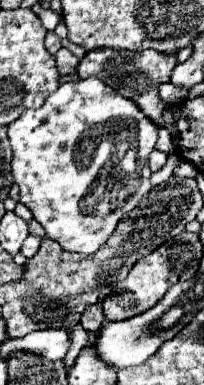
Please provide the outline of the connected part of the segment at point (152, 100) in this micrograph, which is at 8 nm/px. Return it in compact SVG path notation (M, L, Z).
M97 49L89 51L77 67L79 79L89 79L89 77L99 77L101 81L109 83L119 91L121 95L133 99L139 109L157 125L165 125L161 121L161 111L165 109L165 103L157 97L157 85L169 81L169 75L173 67L177 65L175 55L163 55L159 51L147 49L147 51L115 51L115 49Z

